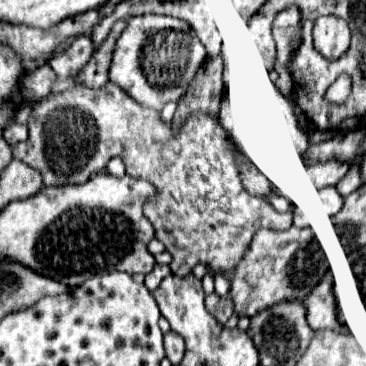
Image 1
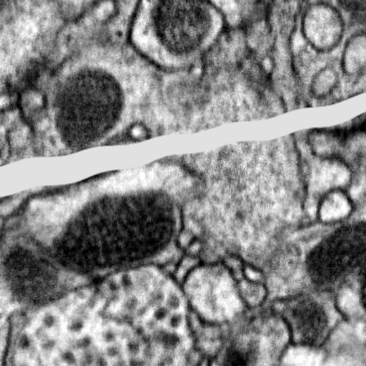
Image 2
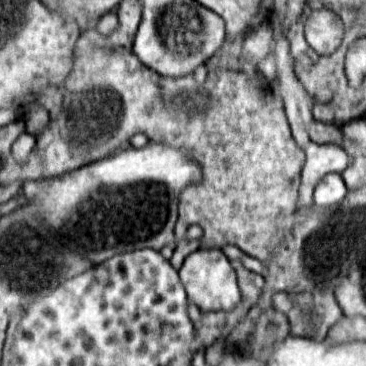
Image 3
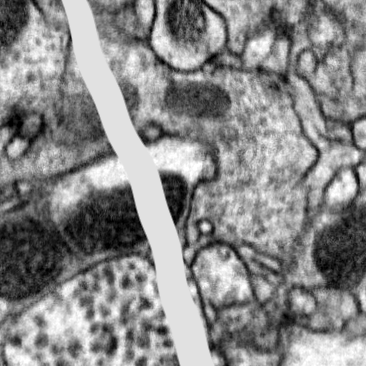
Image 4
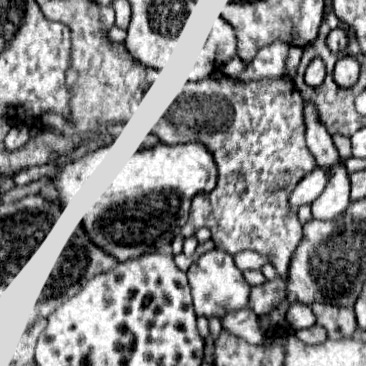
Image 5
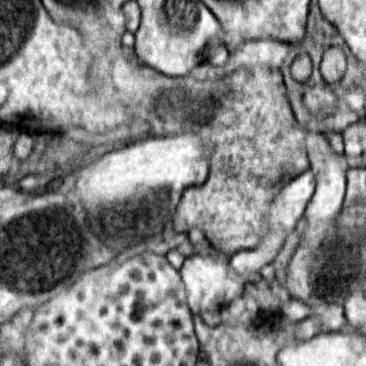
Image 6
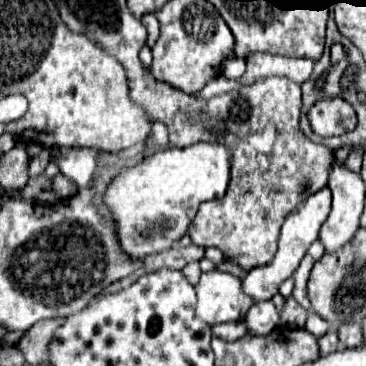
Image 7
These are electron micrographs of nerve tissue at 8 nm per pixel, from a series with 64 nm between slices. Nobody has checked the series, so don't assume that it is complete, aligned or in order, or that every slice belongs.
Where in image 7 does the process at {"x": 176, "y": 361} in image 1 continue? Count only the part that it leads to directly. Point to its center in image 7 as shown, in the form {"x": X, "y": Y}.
{"x": 263, "y": 320}

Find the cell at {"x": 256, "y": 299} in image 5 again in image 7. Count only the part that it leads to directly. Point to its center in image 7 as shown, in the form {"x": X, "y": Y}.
{"x": 293, "y": 315}

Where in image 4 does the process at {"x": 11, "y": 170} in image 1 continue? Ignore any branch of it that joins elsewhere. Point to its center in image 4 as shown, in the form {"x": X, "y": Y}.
{"x": 16, "y": 149}

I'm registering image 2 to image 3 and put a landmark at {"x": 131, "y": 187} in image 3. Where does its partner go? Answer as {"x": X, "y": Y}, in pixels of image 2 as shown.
{"x": 135, "y": 201}

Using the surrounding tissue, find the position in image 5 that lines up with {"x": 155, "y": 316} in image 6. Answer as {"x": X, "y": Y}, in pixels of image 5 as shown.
{"x": 161, "y": 319}

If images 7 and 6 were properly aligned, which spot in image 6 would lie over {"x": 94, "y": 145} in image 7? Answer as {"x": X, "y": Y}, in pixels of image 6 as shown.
{"x": 77, "y": 130}

